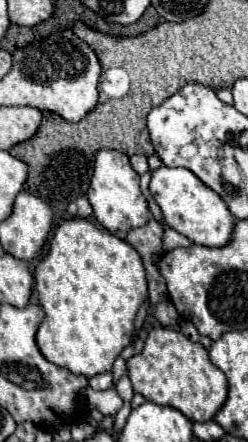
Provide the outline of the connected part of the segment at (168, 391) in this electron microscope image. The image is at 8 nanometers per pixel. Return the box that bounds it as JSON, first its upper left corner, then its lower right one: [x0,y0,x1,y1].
[126,327,228,421]

